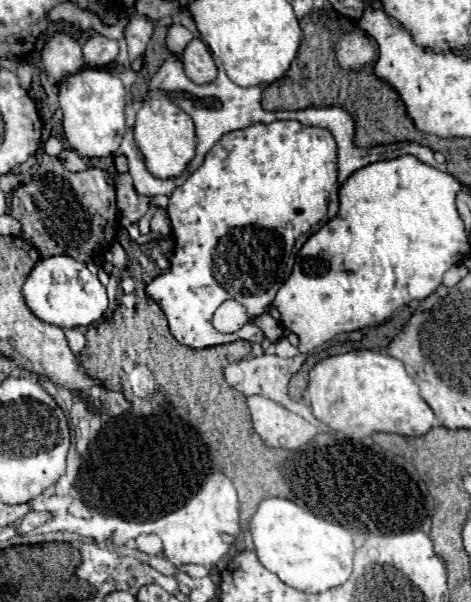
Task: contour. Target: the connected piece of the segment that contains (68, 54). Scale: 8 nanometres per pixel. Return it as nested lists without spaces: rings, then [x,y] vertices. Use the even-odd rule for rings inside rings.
[[[56,32],[46,40],[42,48],[42,64],[46,68],[48,80],[52,84],[58,84],[64,76],[82,70],[86,62],[80,44],[72,36],[64,32]]]

